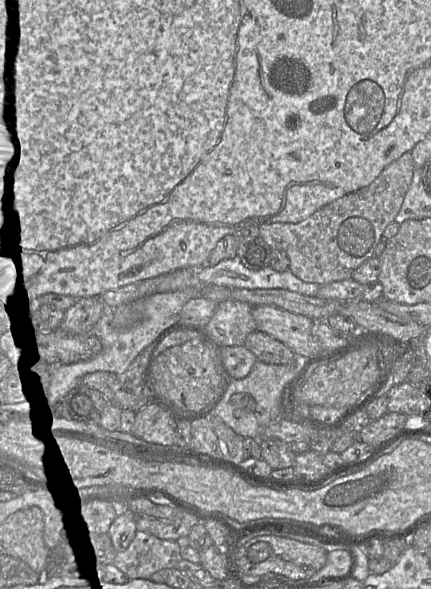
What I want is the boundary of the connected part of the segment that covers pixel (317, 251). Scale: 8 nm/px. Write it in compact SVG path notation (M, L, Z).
M406 152L369 185L329 203L300 222L264 223L259 226L259 235L270 249L286 252L289 270L302 281L324 285L352 278L353 272L374 256L386 227L395 222L413 172L412 154Z

